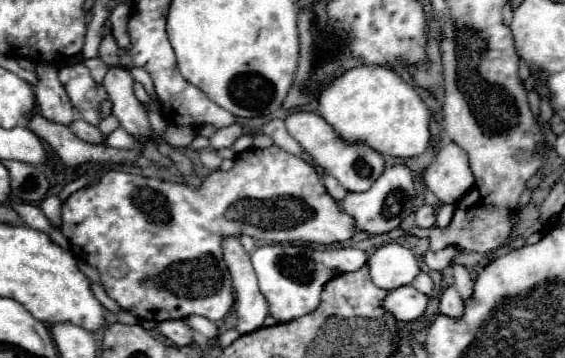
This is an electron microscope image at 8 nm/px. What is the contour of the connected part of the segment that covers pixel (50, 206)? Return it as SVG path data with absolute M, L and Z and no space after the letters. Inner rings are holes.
M49 195L49 197L45 197L45 199L39 203L39 207L45 211L47 219L49 219L49 221L53 221L53 225L55 225L55 227L59 227L59 215L61 215L61 199L59 199L57 195Z

